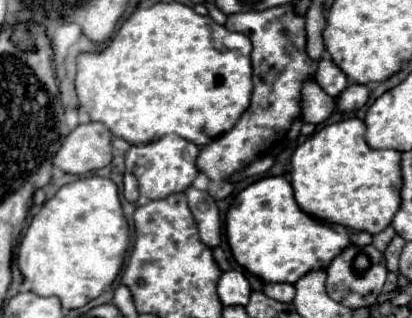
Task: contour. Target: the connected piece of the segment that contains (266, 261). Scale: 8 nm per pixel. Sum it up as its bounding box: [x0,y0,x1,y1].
[226,177,350,283]

